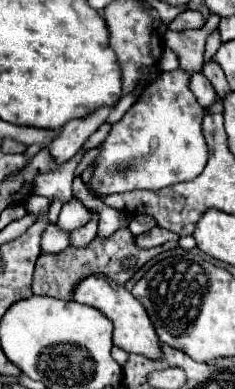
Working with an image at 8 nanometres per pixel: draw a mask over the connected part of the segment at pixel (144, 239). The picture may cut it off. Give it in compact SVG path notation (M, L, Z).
M154 227L154 229L136 237L136 247L138 249L150 249L150 247L158 247L170 239L178 239L178 235L162 229L162 227Z

